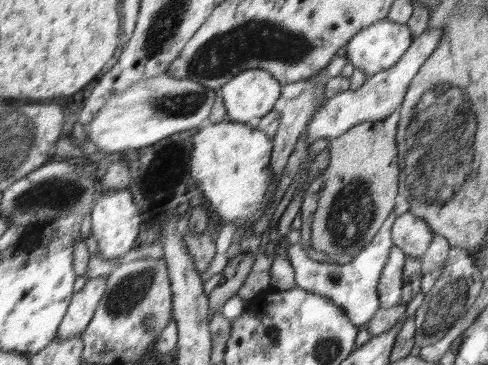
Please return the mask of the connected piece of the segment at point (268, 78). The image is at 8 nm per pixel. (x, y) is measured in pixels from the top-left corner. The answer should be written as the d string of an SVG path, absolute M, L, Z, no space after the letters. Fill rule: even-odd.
M250 69L238 73L222 88L226 119L242 124L256 124L272 107L278 105L282 83L267 70Z

